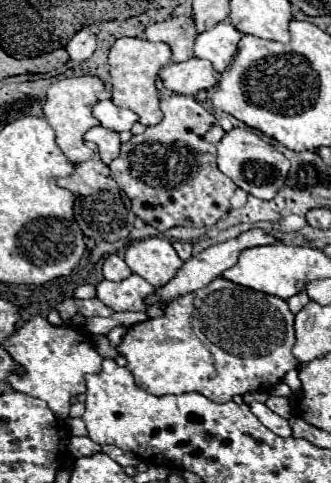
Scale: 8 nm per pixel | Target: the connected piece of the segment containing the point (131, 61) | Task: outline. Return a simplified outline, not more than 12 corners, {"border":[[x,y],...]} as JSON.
{"border":[[118,38],[108,54],[112,102],[162,120],[162,42]]}

